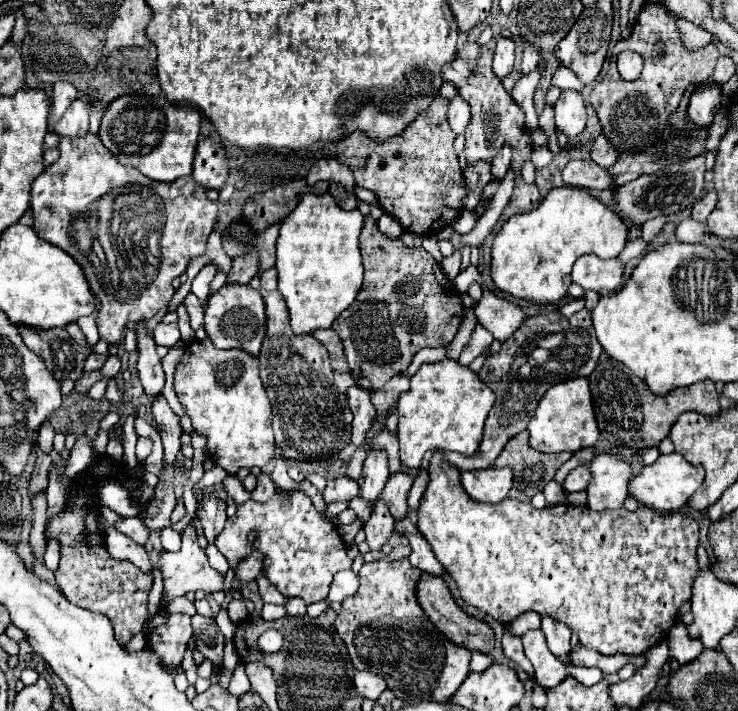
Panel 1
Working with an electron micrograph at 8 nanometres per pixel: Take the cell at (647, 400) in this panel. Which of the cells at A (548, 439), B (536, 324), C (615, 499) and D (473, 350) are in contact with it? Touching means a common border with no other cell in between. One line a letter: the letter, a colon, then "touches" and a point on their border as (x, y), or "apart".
A: touches (594, 411)
B: touches (596, 364)
C: touches (606, 453)
D: apart

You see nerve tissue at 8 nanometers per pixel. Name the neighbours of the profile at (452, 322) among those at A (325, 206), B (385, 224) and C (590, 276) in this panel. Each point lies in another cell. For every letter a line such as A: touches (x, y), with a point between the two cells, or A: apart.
A: touches (363, 273)
B: touches (384, 233)
C: apart

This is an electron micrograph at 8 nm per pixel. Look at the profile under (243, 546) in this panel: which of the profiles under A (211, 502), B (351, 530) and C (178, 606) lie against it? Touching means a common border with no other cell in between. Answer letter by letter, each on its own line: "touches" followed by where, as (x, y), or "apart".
A: touches (221, 531)
B: touches (341, 536)
C: apart

